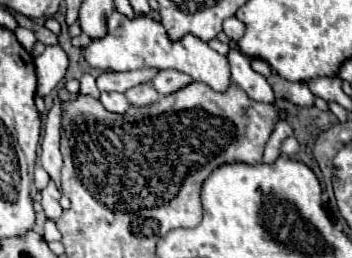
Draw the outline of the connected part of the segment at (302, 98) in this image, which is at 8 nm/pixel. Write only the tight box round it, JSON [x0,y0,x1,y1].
[267,74,315,108]

